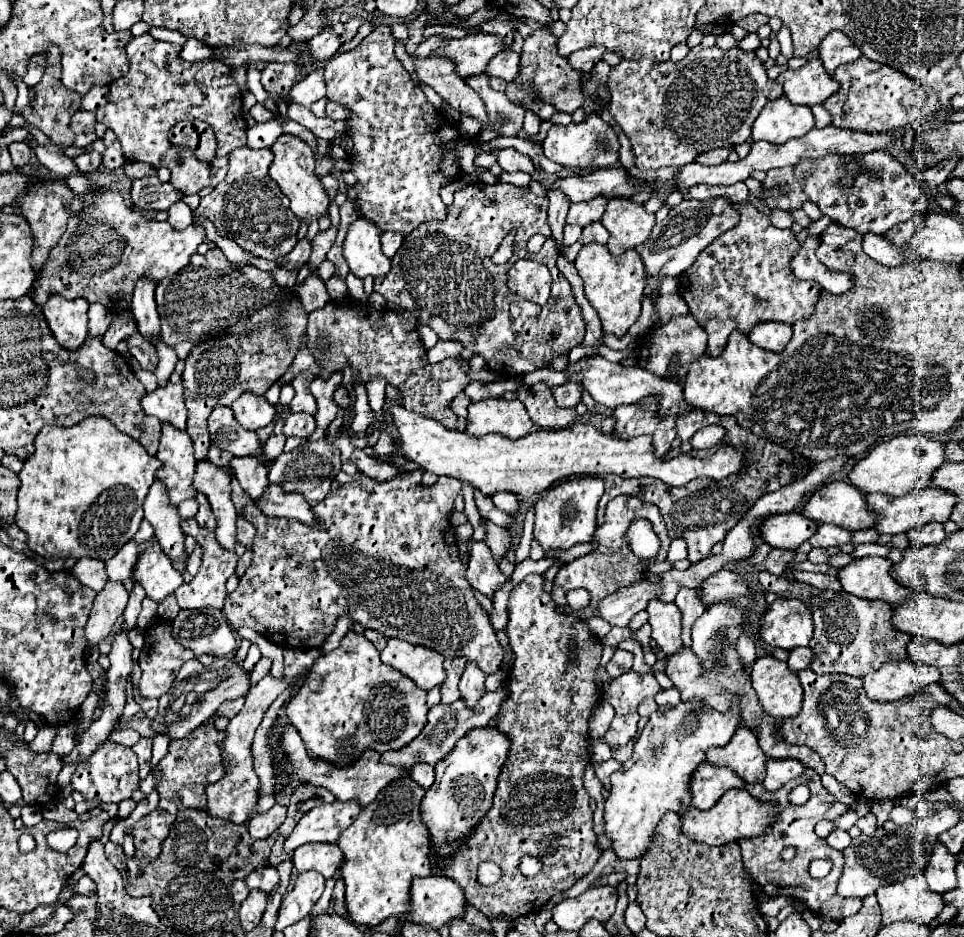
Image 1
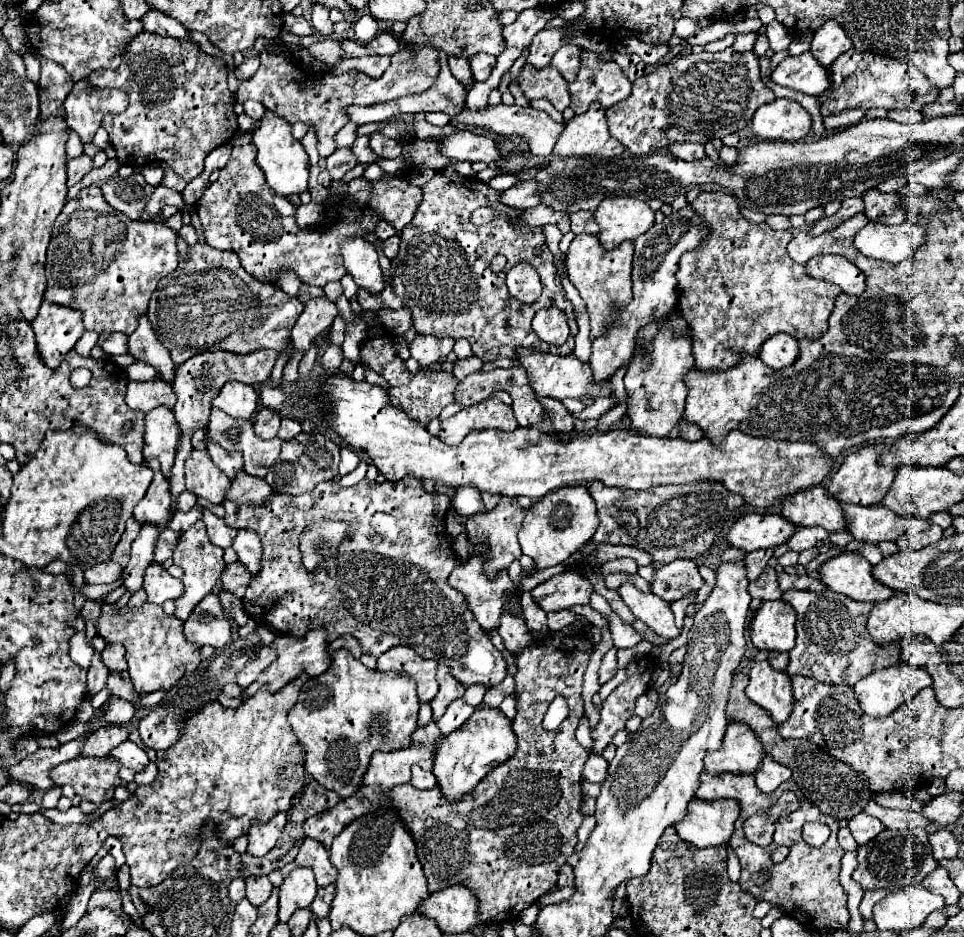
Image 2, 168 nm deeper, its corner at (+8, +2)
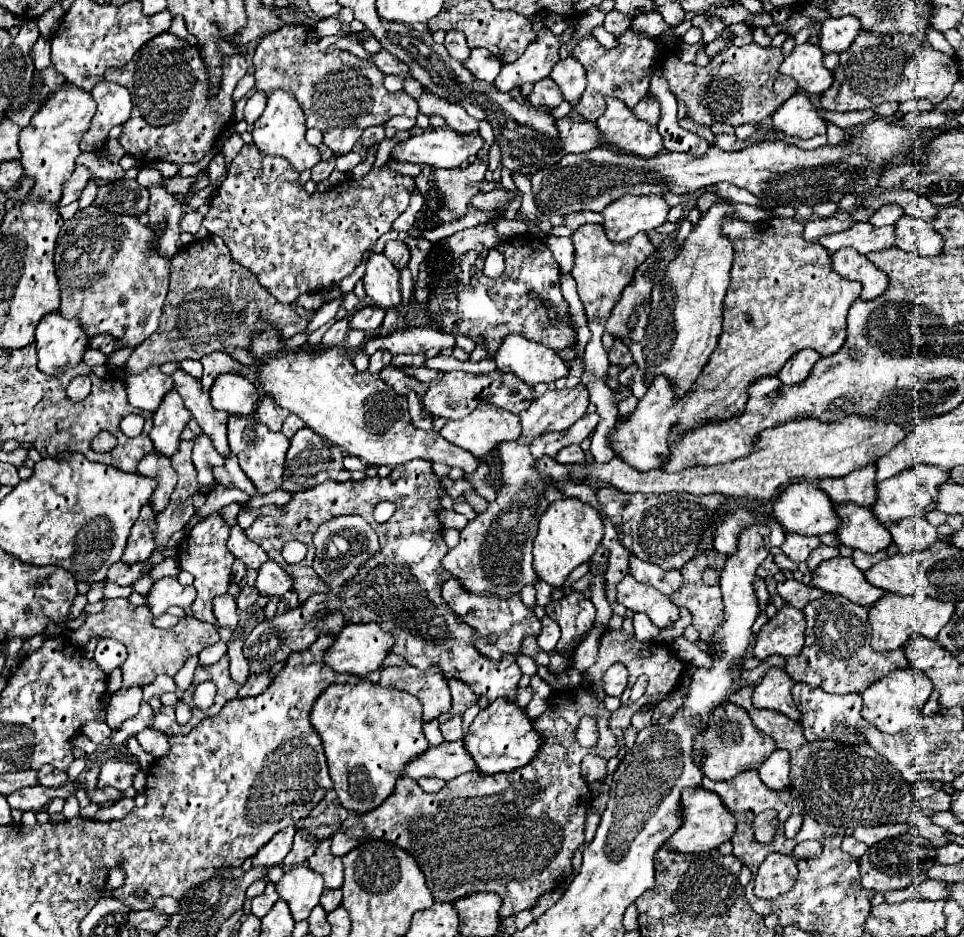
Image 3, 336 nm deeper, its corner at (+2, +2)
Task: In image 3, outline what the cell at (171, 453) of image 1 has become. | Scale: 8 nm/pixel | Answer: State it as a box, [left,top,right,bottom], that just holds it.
[149,391,191,457]

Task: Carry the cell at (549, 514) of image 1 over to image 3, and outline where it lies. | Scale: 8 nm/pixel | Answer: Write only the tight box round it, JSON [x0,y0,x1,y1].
[533,497,603,587]

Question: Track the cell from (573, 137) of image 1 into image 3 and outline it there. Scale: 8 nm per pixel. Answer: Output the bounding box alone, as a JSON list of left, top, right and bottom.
[595,99,663,157]

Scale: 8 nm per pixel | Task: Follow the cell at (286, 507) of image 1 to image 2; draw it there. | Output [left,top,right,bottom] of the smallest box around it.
[227,471,273,505]

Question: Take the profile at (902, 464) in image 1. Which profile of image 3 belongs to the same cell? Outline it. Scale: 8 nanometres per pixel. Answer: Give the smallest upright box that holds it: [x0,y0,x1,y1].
[819,463,877,507]

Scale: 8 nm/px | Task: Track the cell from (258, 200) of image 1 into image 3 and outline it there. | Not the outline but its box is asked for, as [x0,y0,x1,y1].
[203,143,413,305]

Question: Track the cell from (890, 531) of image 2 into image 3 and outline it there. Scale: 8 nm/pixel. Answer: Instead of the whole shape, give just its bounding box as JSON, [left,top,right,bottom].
[837,503,893,553]

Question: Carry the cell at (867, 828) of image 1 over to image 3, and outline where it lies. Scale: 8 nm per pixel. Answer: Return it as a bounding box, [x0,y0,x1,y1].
[853,823,907,845]

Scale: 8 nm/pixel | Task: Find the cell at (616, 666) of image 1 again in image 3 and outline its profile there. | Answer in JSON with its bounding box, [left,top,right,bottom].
[603,663,627,697]

